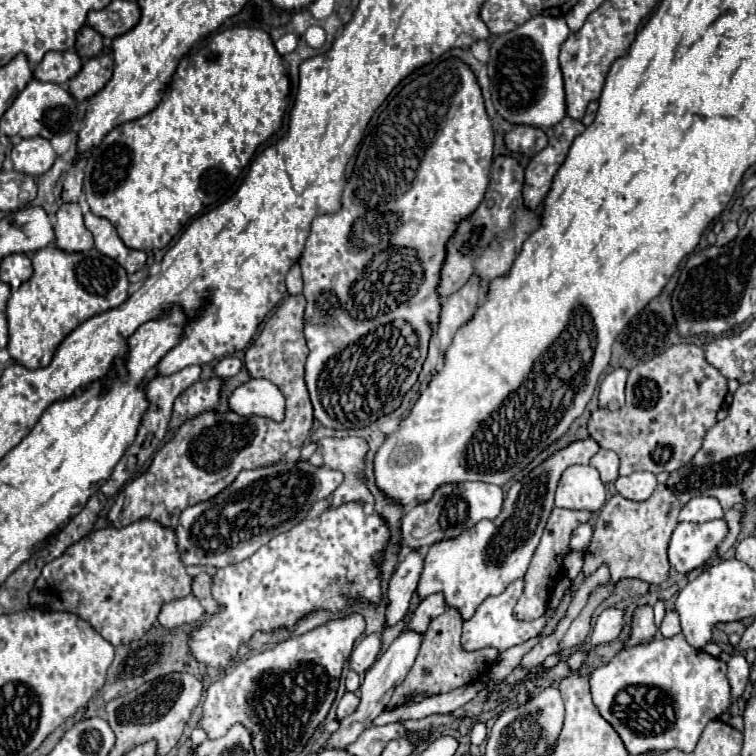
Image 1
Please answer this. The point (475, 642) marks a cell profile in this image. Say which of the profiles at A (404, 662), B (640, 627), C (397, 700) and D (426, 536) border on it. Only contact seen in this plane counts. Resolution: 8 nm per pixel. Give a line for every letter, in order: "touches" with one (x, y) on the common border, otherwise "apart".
A: apart
B: apart
C: touches (473, 650)
D: apart

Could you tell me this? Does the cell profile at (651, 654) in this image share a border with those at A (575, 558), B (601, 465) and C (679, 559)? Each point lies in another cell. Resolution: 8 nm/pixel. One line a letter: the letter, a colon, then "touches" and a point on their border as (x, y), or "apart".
A: apart
B: apart
C: apart

